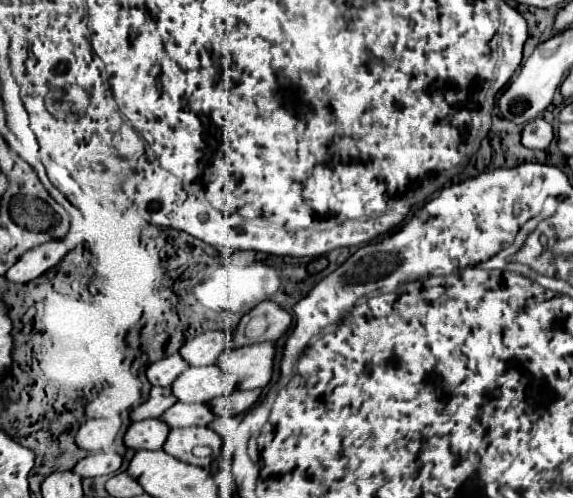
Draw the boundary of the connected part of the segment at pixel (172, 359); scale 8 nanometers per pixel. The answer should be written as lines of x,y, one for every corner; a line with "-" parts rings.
174,353
170,357
164,357
164,359
156,361
156,363
152,363
148,367
148,371
146,371
146,377
148,377
148,381
150,381
152,387
164,387
164,389
170,389
172,391
172,381
184,369
186,369
186,361
178,353

